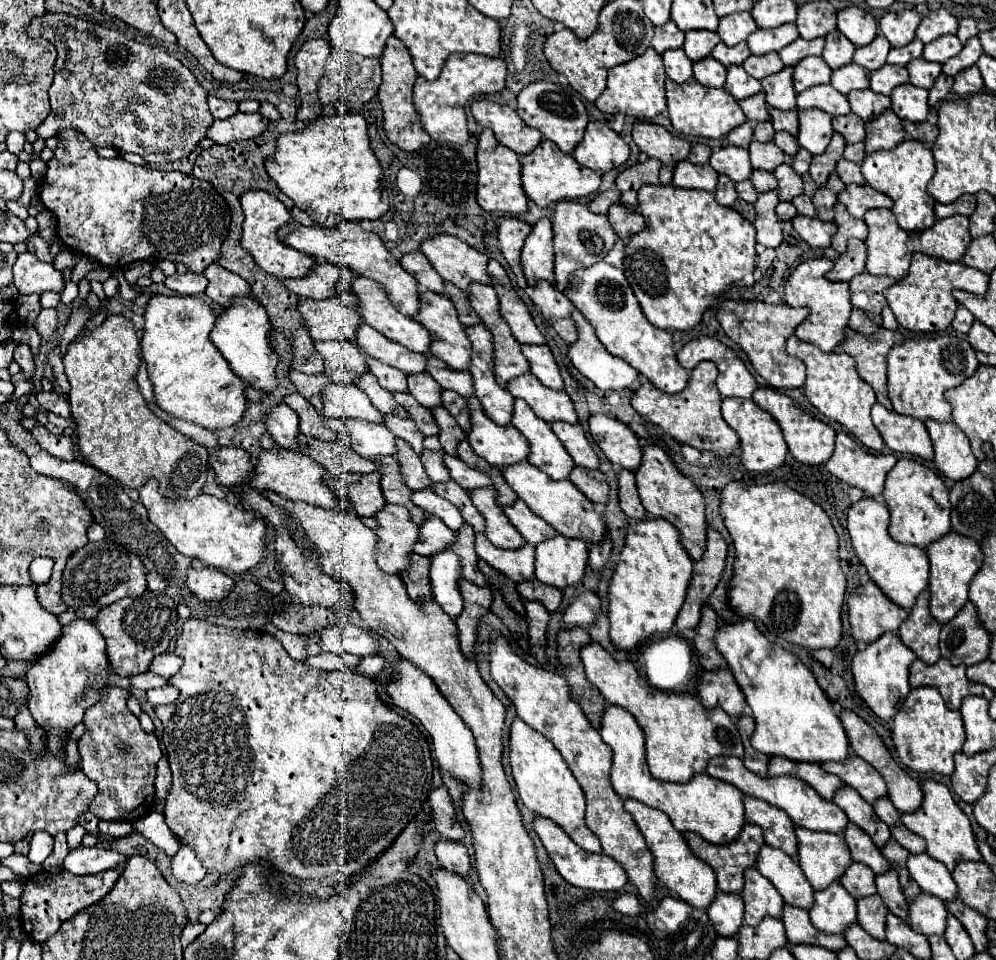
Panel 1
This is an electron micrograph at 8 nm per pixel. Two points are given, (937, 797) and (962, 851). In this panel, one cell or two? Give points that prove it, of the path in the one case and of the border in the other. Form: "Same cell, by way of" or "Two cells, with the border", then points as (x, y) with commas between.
Same cell, by way of (942, 828), (951, 844)

